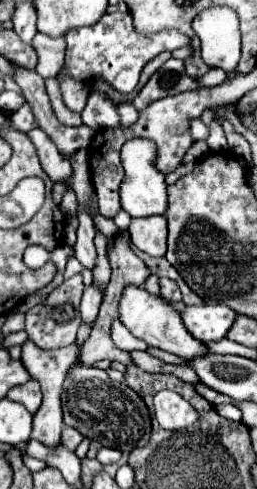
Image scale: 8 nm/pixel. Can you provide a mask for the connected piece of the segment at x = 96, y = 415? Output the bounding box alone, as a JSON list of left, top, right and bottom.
[61,365,151,453]

